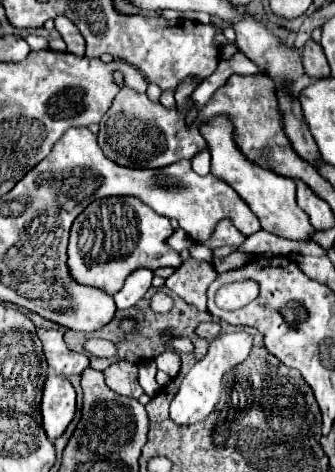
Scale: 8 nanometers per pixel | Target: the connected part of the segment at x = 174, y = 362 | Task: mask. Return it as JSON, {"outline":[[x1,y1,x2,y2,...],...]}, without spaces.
{"outline":[[168,350,168,352,164,352,164,354,160,354,160,356,156,358,156,364,158,364,158,370,168,372,168,374,170,374,170,378,176,378,176,376,178,376,178,372,180,372,182,360,180,360,178,352]]}

